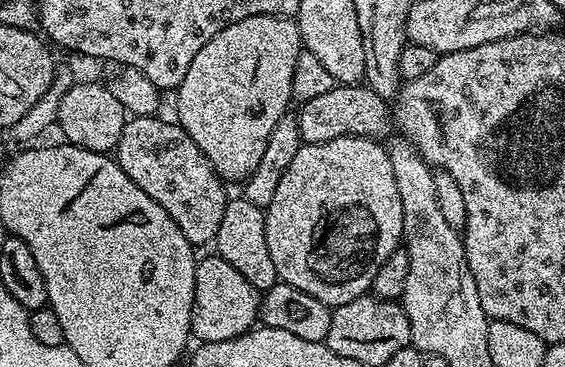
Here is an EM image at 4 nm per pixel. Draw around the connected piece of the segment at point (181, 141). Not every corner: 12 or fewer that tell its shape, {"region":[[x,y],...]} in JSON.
{"region":[[132,116],[114,159],[211,245],[230,193],[184,127]]}

